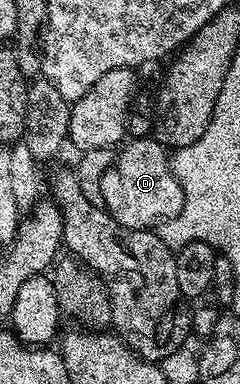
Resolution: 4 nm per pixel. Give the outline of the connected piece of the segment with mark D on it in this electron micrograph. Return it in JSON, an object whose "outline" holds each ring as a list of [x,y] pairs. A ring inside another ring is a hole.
{"outline":[[[152,137],[130,139],[117,152],[113,167],[104,173],[104,181],[100,181],[100,191],[104,193],[106,212],[133,231],[150,229],[168,219],[175,219],[180,209],[184,209],[184,193],[180,181],[174,176],[171,156],[167,148]]]}

